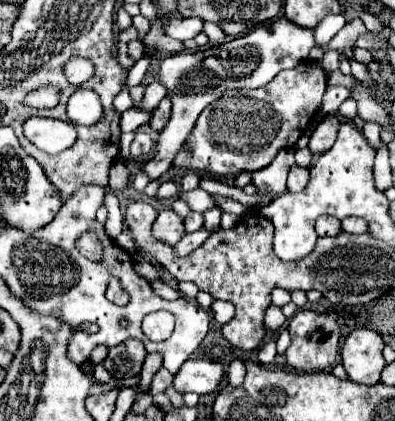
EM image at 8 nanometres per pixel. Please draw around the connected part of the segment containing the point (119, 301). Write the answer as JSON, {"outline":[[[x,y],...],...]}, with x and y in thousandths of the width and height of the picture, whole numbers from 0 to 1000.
{"outline":[[[299,663],[278,667],[273,691],[268,691],[268,710],[284,715],[284,720],[294,720],[294,724],[319,724],[324,720],[324,701],[319,701],[319,691],[309,691]]]}

